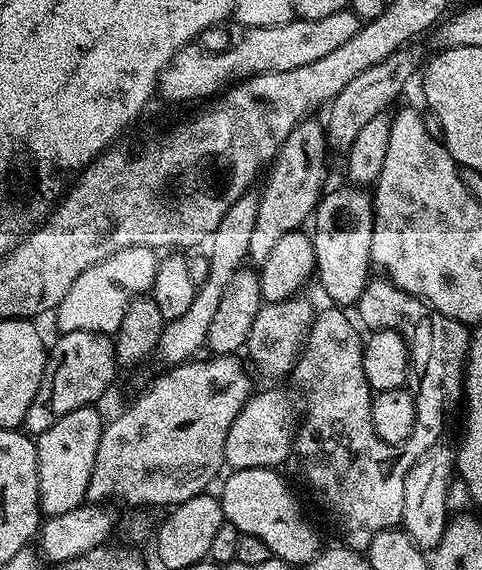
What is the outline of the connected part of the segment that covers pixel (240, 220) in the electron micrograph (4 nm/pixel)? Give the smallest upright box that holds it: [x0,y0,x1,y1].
[157,192,260,368]

